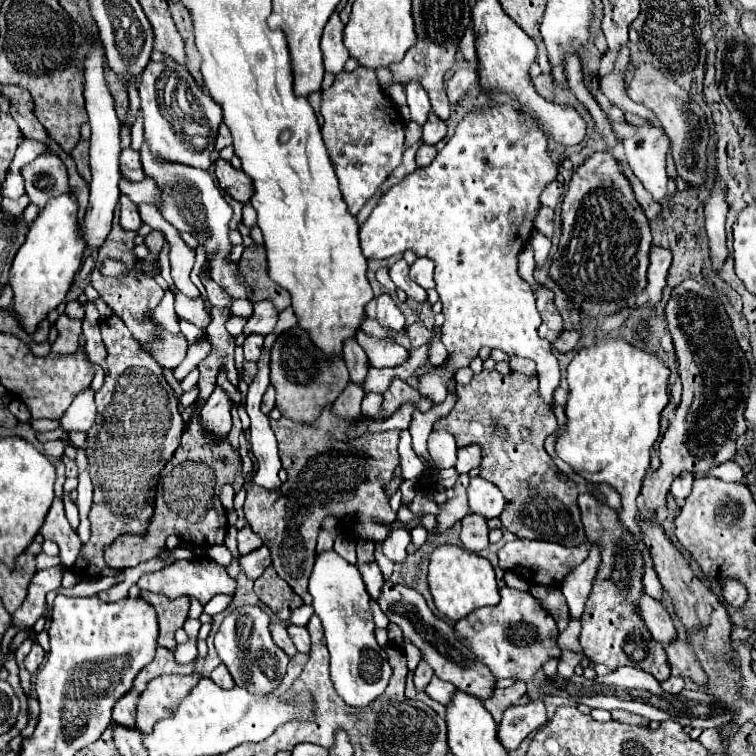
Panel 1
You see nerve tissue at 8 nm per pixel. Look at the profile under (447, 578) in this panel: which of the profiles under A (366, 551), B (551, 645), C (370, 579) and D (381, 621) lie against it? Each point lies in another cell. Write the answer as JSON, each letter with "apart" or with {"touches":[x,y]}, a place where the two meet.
{"A":"apart","B":{"touches":[482,607]},"C":"apart","D":"apart"}

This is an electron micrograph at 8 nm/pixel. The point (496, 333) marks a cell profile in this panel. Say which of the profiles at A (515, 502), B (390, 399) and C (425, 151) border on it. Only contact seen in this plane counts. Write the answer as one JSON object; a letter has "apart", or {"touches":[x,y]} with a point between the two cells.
{"A":{"touches":[537,395]},"B":{"touches":[422,395]},"C":{"touches":[430,162]}}

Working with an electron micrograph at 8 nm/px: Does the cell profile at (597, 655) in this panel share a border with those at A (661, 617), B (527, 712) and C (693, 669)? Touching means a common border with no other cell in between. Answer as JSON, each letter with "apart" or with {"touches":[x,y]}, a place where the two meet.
{"A":{"touches":[645,623]},"B":"apart","C":{"touches":[666,656]}}

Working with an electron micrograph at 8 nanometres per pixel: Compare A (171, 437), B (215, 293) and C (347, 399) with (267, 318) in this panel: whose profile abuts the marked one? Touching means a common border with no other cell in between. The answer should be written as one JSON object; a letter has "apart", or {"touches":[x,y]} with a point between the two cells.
{"A":"apart","B":"apart","C":"apart"}

